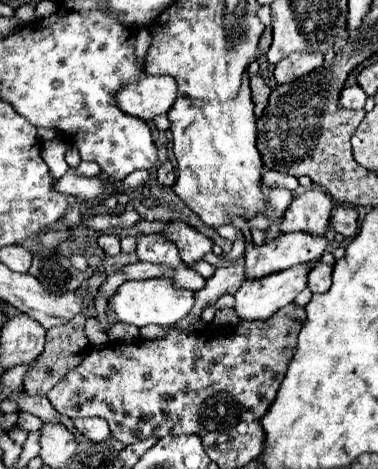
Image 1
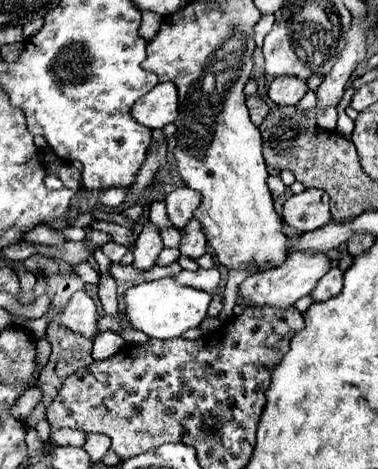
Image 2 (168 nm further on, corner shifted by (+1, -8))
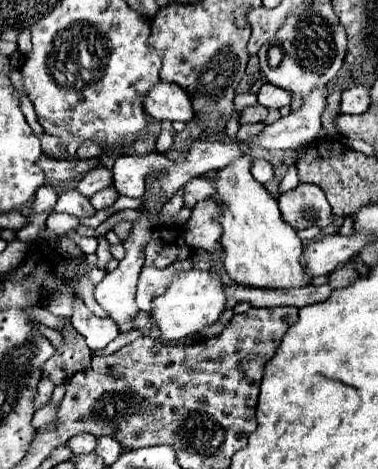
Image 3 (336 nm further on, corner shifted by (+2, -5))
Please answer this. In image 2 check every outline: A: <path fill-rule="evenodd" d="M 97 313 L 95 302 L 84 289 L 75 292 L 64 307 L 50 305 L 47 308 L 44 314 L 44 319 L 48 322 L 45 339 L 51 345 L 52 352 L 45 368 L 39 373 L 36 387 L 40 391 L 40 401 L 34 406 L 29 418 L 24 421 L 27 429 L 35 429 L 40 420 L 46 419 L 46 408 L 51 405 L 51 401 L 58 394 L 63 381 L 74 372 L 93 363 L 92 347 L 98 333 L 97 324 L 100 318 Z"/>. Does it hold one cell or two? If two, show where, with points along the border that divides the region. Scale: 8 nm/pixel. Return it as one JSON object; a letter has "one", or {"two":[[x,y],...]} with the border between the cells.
{"A":{"two":[[48,325],[51,322],[57,322],[64,327],[68,327],[93,339]]}}

